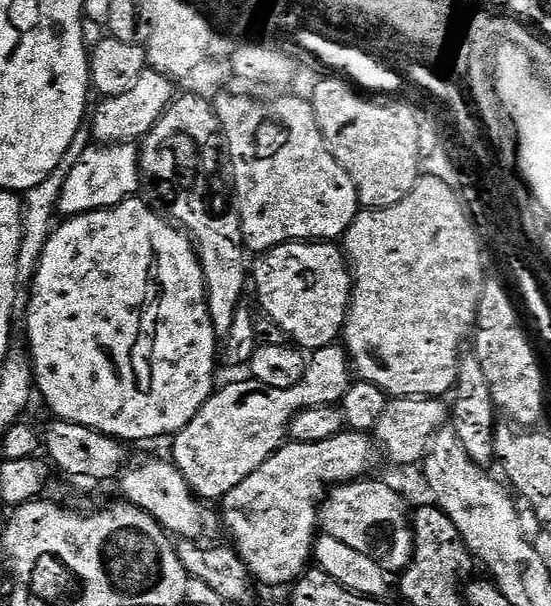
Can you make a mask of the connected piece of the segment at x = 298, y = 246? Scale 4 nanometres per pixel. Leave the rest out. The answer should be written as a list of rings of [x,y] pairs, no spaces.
[[[290,241],[286,245],[278,245],[275,249],[268,249],[257,258],[258,261],[252,265],[252,289],[258,292],[258,301],[262,304],[262,309],[269,320],[274,321],[280,327],[280,331],[285,333],[287,338],[297,348],[303,351],[313,351],[323,349],[335,344],[342,337],[342,329],[346,326],[346,316],[350,310],[350,297],[354,294],[354,278],[350,275],[350,266],[346,260],[346,254],[337,244],[328,241]]]

